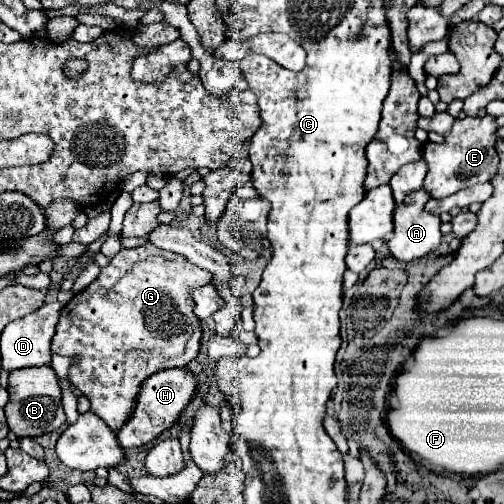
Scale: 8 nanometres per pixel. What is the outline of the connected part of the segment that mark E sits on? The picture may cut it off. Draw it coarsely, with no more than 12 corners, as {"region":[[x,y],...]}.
{"region":[[496,117],[456,119],[426,143],[434,199],[498,171]]}

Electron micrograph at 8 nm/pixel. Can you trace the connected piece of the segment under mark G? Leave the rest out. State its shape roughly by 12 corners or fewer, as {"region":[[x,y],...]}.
{"region":[[144,243],[60,311],[52,353],[112,429],[200,351],[212,275]]}

